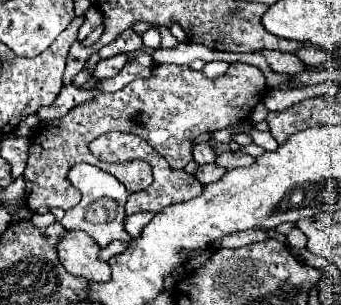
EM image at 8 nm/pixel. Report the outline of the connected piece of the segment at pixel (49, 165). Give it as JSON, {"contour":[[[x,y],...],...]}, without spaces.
{"contour":[[[165,63],[153,69],[147,79],[135,79],[117,93],[101,93],[93,101],[77,105],[63,119],[53,123],[41,123],[33,133],[33,145],[29,149],[29,163],[25,169],[25,201],[31,211],[41,205],[71,209],[77,205],[77,191],[69,183],[69,169],[77,163],[91,163],[109,171],[107,163],[101,163],[89,151],[89,143],[109,131],[135,133],[153,145],[167,159],[171,169],[183,169],[191,159],[193,139],[201,133],[227,129],[241,119],[249,119],[255,105],[265,95],[265,75],[247,63],[231,63],[229,71],[217,79],[207,79],[203,71],[195,71],[189,65]]]}

